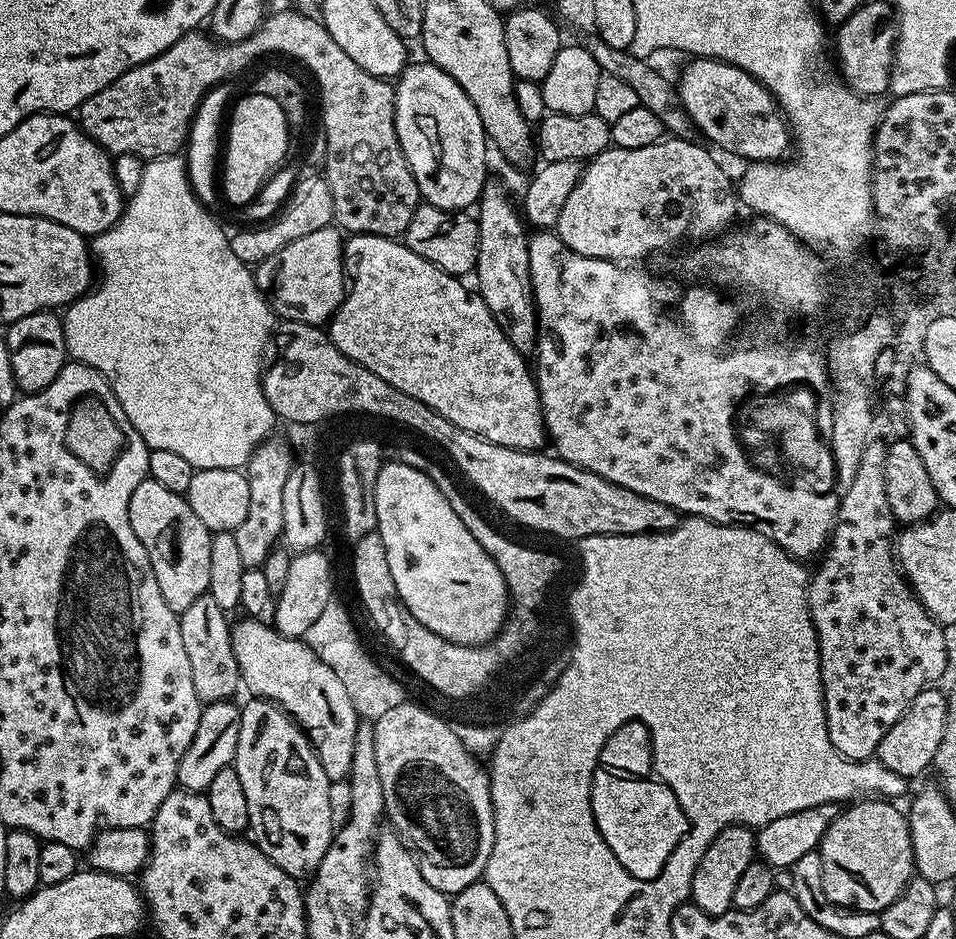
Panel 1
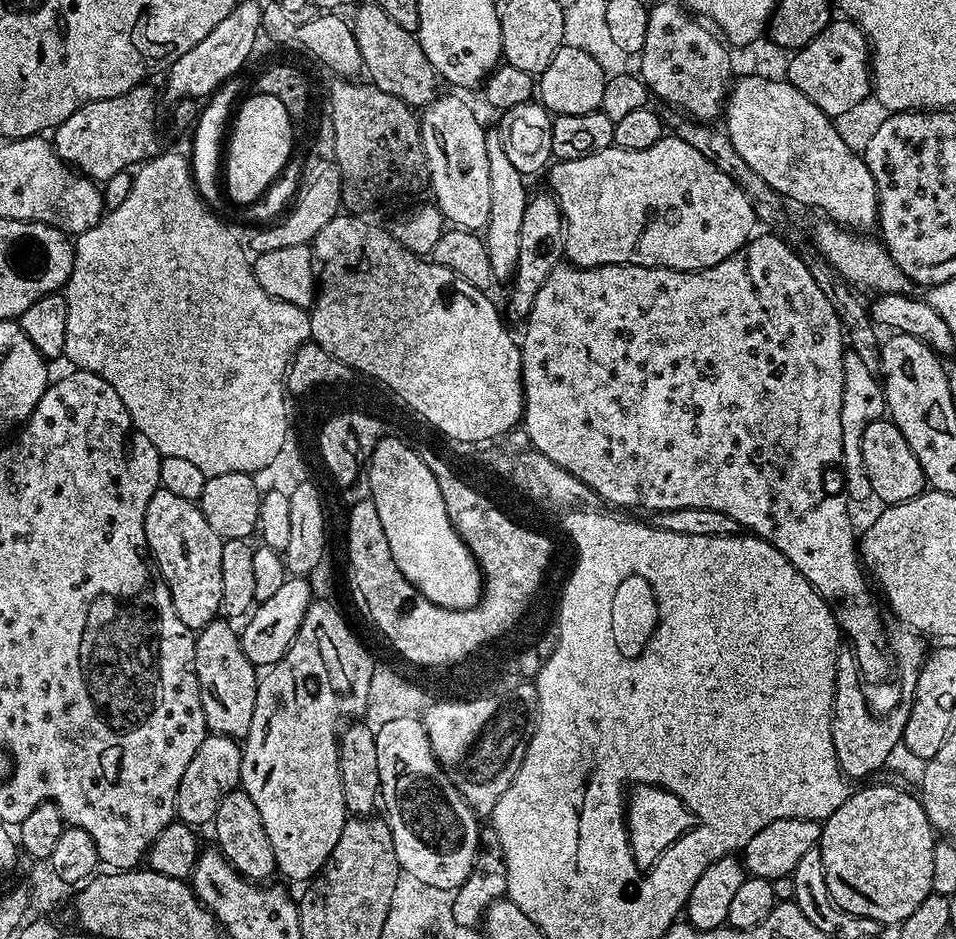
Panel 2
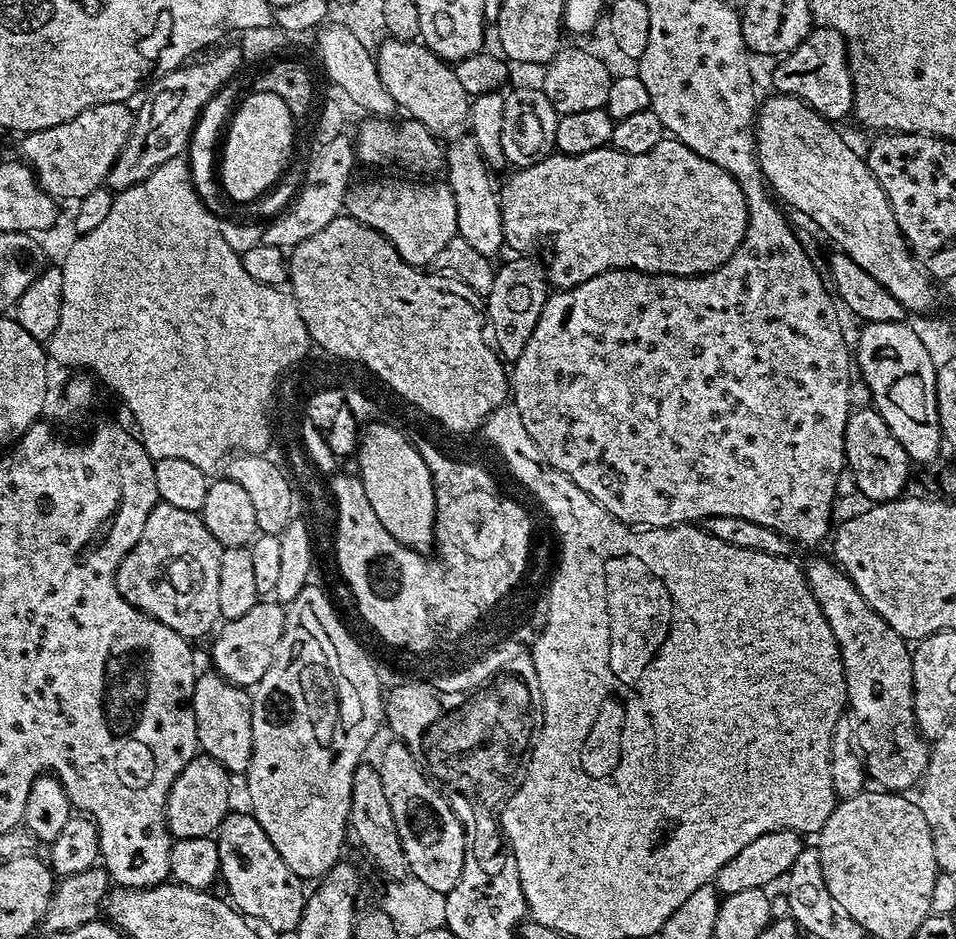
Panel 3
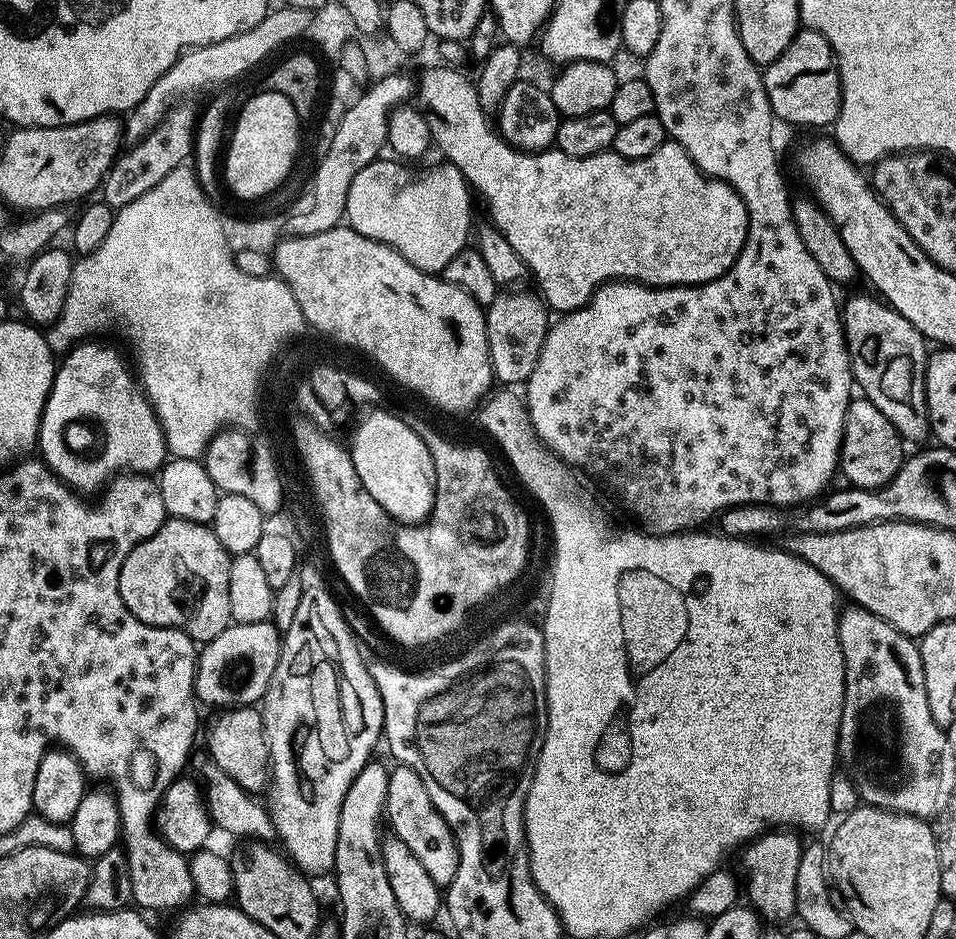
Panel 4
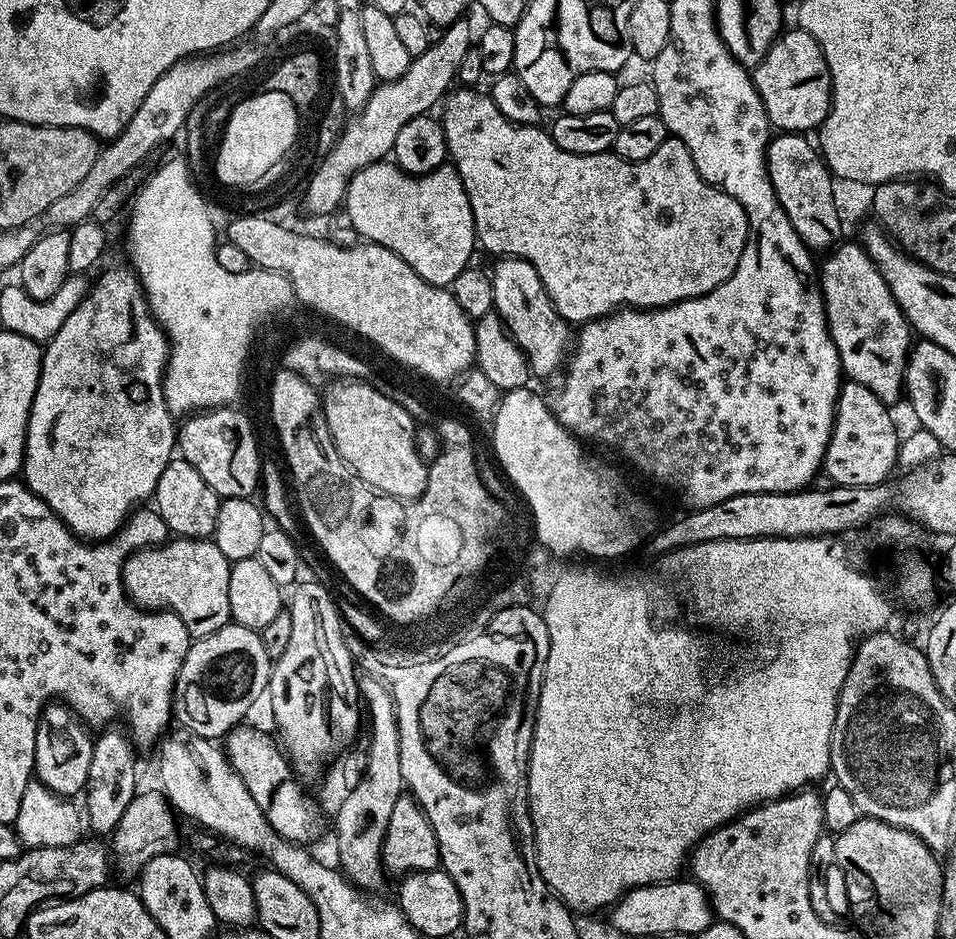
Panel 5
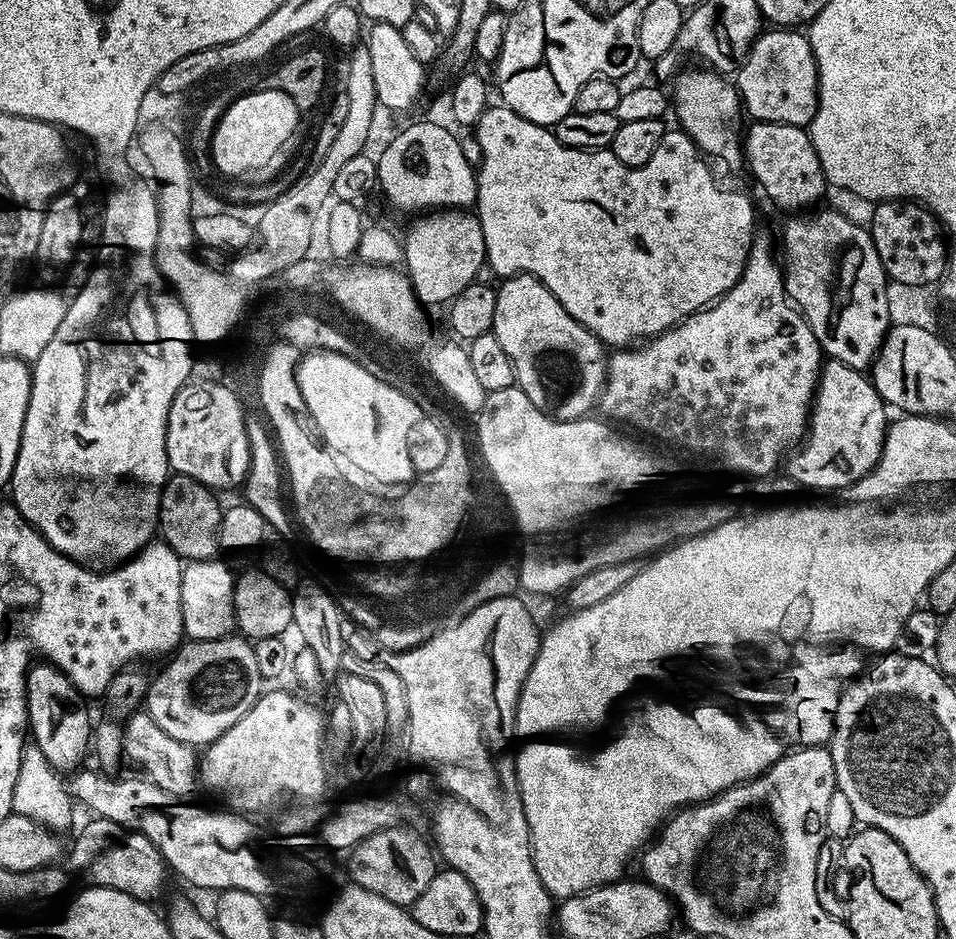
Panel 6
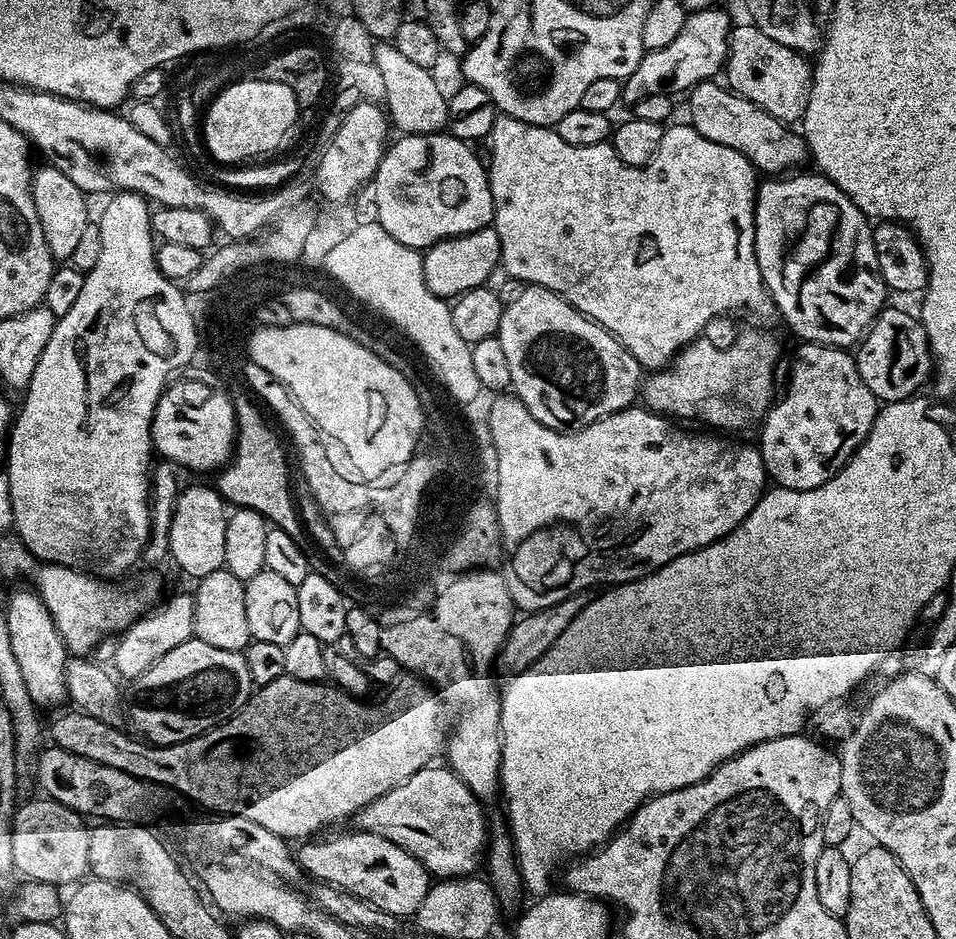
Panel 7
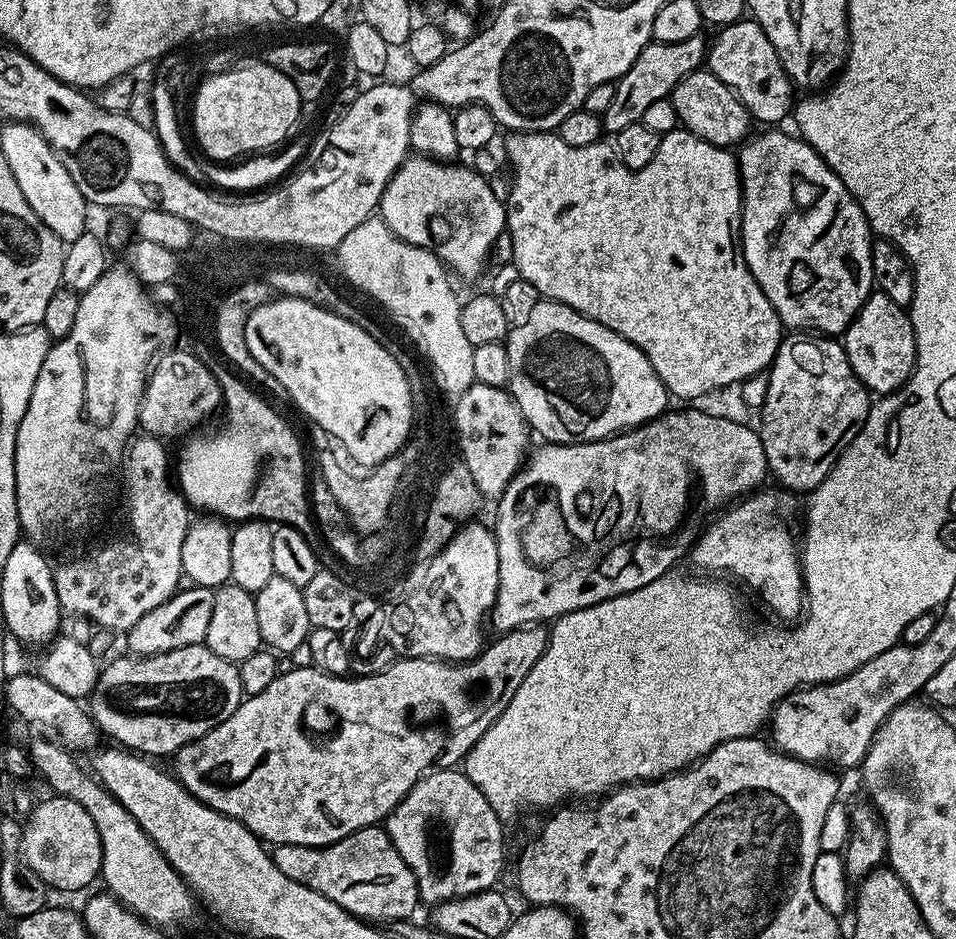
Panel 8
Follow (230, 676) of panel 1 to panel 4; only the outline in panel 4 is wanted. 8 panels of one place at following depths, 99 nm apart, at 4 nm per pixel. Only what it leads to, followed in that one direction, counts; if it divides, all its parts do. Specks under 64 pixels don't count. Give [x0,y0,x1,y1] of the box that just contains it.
[208,706,270,794]

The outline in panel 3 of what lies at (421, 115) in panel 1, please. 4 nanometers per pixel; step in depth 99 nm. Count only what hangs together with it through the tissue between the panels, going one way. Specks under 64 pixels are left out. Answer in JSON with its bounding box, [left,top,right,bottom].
[446,134,505,258]

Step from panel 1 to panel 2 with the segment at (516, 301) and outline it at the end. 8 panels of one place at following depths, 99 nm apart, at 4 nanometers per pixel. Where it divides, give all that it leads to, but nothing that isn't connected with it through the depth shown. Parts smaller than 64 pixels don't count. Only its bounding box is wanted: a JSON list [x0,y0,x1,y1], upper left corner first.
[484,130,530,282]

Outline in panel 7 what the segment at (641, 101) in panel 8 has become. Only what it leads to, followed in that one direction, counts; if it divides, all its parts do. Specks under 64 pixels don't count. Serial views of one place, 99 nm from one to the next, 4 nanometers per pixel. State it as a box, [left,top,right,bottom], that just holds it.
[623,7,734,106]

